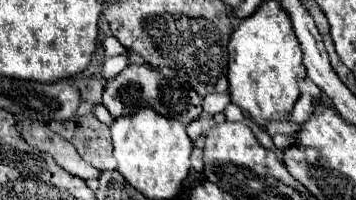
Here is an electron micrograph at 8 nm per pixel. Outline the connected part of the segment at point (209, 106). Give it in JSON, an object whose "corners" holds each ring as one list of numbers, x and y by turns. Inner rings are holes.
{"corners":[[212,93,212,95,206,95,204,101,202,101,202,107,206,113,210,115,216,115,216,113,222,113,226,109,226,105,230,103,230,95,228,93]]}

